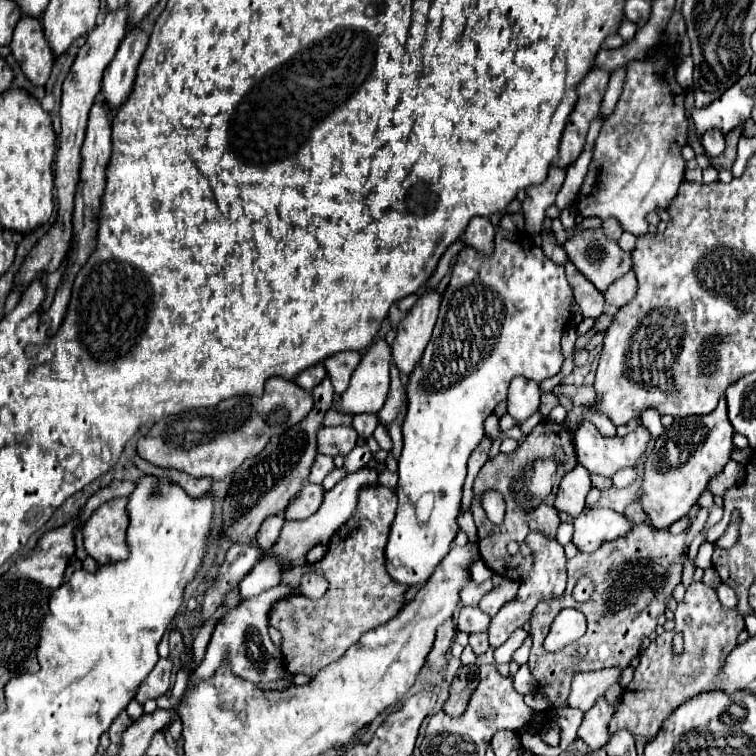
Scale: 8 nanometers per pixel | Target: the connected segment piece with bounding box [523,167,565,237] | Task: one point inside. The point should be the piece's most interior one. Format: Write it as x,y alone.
539,197

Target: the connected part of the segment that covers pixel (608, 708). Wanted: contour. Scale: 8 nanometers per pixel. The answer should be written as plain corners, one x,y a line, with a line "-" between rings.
599,697
599,701
585,713
577,735
589,745
589,749
599,749
609,741
609,719
613,715
613,705
607,703
605,697

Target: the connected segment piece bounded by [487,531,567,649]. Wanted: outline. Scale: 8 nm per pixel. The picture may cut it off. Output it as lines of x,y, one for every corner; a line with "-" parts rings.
537,531
527,537
527,543
529,543
531,549
533,549
535,563
533,563
533,569
531,569
529,577
519,585
517,595
515,595
511,601
507,601
507,603
499,609
499,613
497,613
495,617
491,617
491,623
489,623
487,633
489,633
489,645
491,645
493,649
497,649
499,645
503,645
515,629
523,627
523,625
531,619
531,613
533,613
535,605
537,605
541,599
561,597
563,591
565,591
565,581
567,581
567,569
565,569
565,565
567,565
567,557
565,557
565,553
563,553
563,547
561,547
555,539
545,539
545,537
543,537
541,533
537,533

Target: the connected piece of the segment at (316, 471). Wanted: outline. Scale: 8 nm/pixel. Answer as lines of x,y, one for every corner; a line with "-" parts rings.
317,455
315,463
313,463
313,469
311,469
311,475
309,475
309,481
311,483
321,483
333,469
335,469
335,465
333,465
331,457

